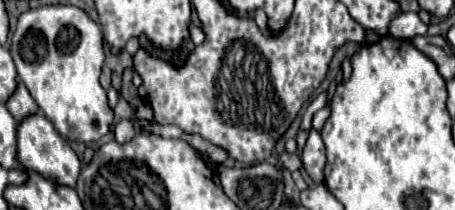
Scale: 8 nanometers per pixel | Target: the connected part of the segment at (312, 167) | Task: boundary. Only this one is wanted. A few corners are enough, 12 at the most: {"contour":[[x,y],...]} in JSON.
{"contour":[[310,130],[302,164],[308,176],[324,182],[326,146],[318,130]]}

